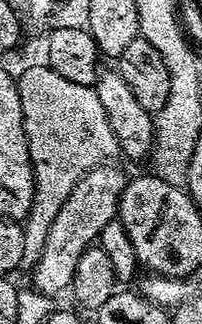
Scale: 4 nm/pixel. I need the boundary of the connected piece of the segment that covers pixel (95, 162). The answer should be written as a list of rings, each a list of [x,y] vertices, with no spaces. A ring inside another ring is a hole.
[[[47,67],[28,68],[18,77],[18,88],[24,108],[32,169],[36,173],[36,202],[26,218],[24,235],[24,265],[34,267],[46,247],[50,227],[54,227],[54,219],[58,219],[58,211],[62,211],[66,199],[70,199],[74,187],[78,187],[87,173],[111,162],[108,161],[111,157],[119,158],[122,150],[95,88],[70,83],[64,74],[55,73]]]

